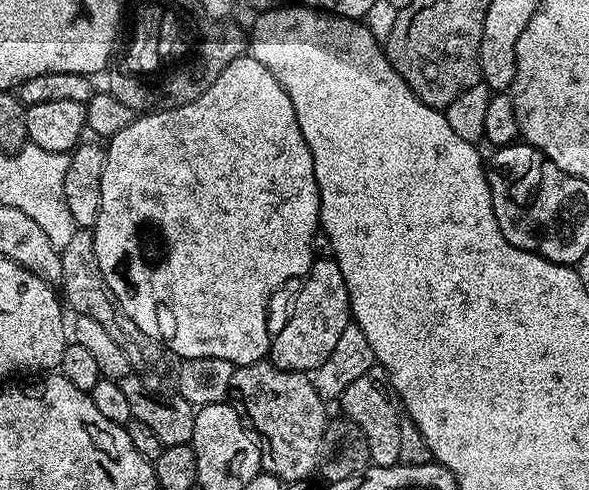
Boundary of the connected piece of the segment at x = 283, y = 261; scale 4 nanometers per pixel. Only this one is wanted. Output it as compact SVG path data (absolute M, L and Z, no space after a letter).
M249 54L241 56L240 58L236 58L236 62L228 62L228 66L224 66L224 70L220 70L220 78L216 78L216 82L212 82L212 86L208 86L208 90L204 90L204 94L200 94L200 98L196 98L196 102L188 102L179 108L165 108L163 112L152 111L139 115L128 126L124 126L124 130L120 130L120 134L109 137L105 149L104 174L100 174L100 214L92 231L94 233L94 245L96 246L96 258L102 271L102 277L104 278L104 282L110 287L110 295L118 301L118 306L121 308L122 313L132 322L136 322L136 326L144 335L165 344L175 357L182 360L191 360L192 358L224 358L237 366L240 364L255 364L258 360L267 359L272 339L268 332L266 321L269 299L272 298L272 294L277 288L281 287L282 284L288 283L290 279L305 277L310 265L316 259L313 254L312 240L313 236L320 229L318 183L316 182L314 167L312 166L312 154L308 150L308 142L296 122L296 110L292 106L292 102L288 98L284 86L280 86L280 82L276 82L276 78L271 72L264 66L260 66L260 62L256 62L254 56Z

